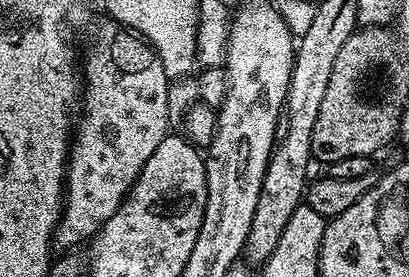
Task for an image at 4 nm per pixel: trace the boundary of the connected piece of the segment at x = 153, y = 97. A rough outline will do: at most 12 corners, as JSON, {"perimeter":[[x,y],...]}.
{"perimeter":[[113,19],[86,49],[84,100],[52,242],[116,215],[168,136],[171,82]]}

